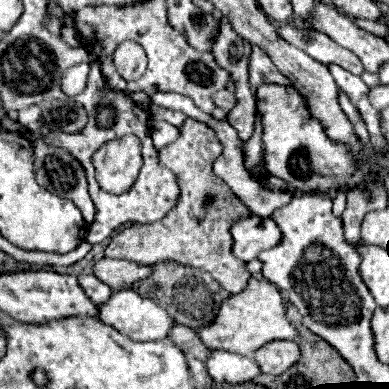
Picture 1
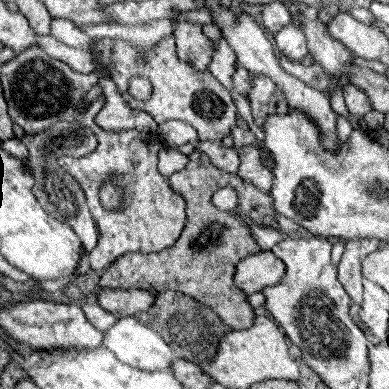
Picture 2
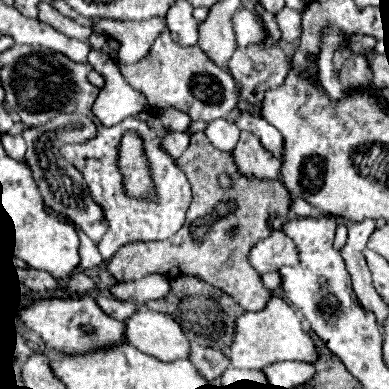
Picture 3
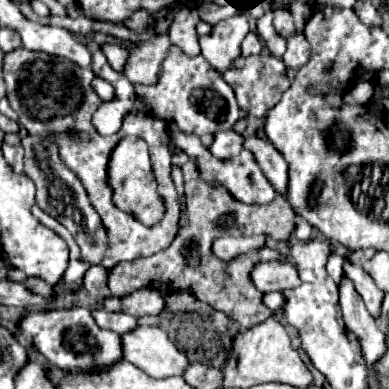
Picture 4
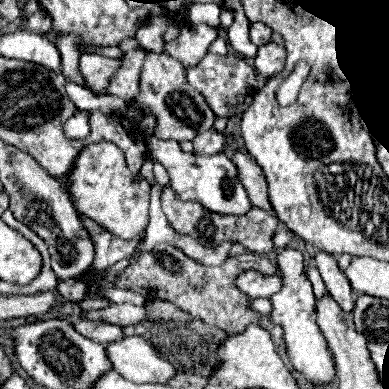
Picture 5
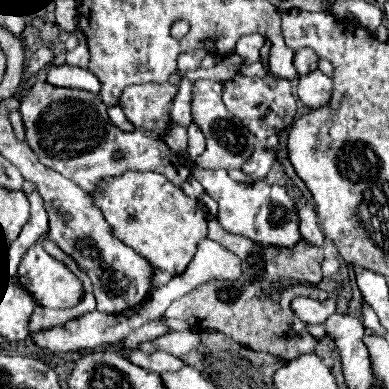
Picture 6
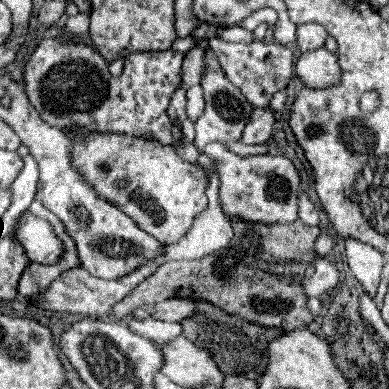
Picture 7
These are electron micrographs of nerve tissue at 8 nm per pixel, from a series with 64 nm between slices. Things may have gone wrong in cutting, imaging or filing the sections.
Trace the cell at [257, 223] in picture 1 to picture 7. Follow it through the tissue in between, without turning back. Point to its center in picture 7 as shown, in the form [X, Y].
[327, 275]

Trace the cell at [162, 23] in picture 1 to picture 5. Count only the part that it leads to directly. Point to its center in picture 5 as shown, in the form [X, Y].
[181, 112]

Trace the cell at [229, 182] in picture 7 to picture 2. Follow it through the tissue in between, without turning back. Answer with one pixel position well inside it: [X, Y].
[251, 169]

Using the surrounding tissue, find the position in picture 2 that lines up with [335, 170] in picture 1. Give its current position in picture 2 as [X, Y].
[336, 207]

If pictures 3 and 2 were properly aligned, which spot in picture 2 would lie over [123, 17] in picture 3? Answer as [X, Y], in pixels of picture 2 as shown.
[130, 31]

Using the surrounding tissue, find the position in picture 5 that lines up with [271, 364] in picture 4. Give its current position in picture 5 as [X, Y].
[248, 368]

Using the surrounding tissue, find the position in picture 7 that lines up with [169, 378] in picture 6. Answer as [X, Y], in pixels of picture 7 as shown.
[155, 343]

